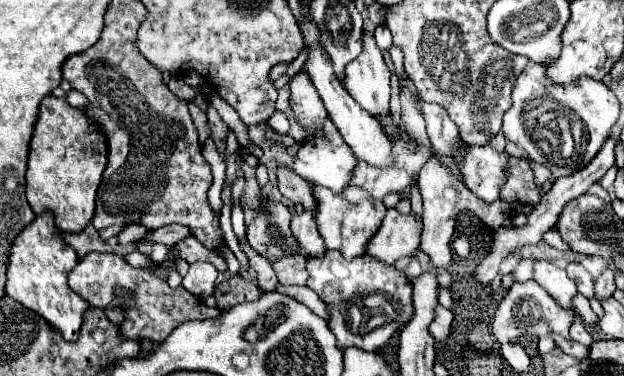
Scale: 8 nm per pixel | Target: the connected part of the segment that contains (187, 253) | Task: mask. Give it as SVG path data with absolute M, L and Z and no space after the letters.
M188 236L184 240L180 240L180 244L174 246L174 250L168 254L168 260L176 262L176 258L180 260L186 260L188 264L194 264L194 262L210 262L214 268L218 268L218 272L224 272L228 270L228 264L222 256L218 256L216 252L204 248L194 236Z

